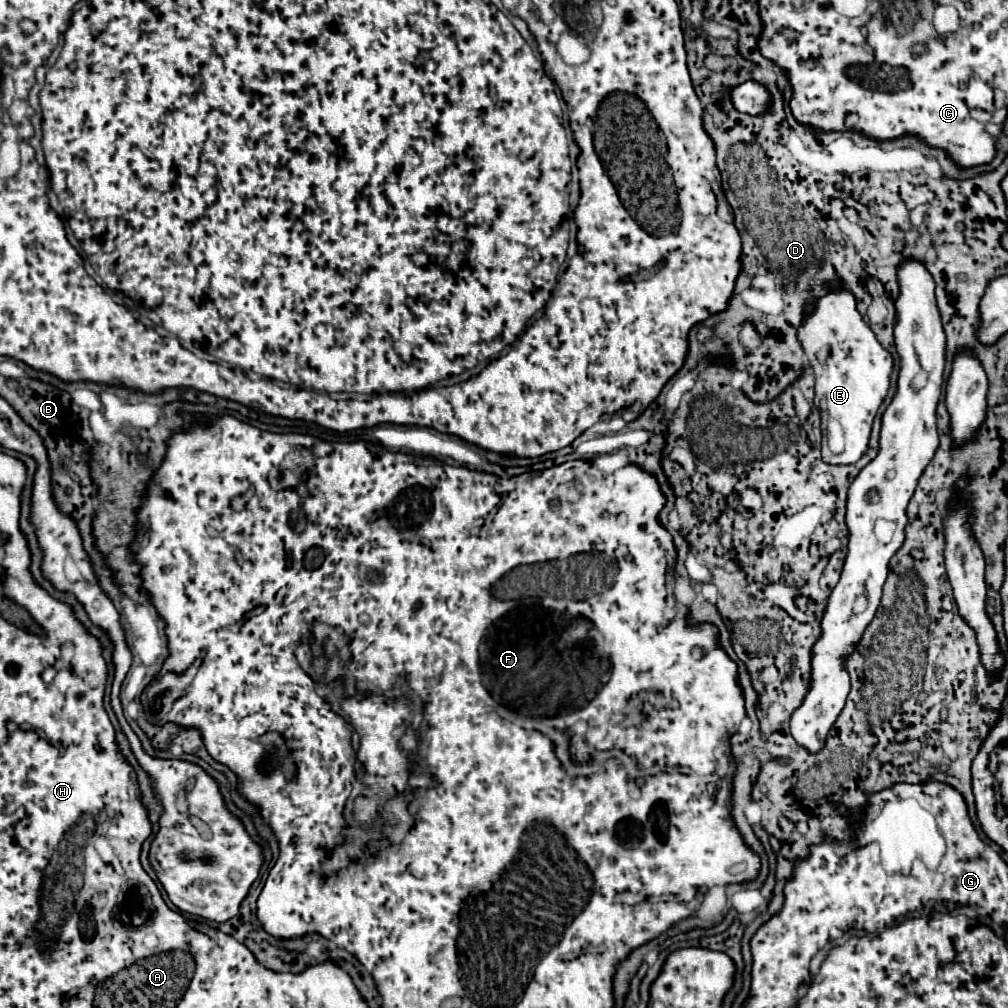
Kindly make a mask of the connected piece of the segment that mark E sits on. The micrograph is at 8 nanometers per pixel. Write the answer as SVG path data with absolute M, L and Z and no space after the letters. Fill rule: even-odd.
M842 285L818 299L814 311L804 319L798 337L816 377L814 405L822 415L822 459L830 465L852 465L868 451L876 411L890 387L892 355L878 343L856 311L854 295Z

